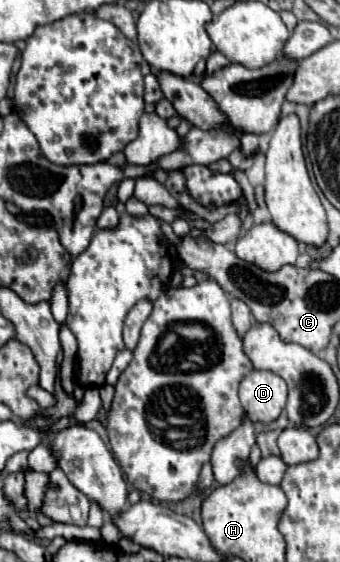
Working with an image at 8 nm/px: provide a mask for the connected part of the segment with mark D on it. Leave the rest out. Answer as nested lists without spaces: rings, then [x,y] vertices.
[[[252,370],[240,382],[240,402],[252,422],[272,422],[286,406],[286,382],[268,370]]]

